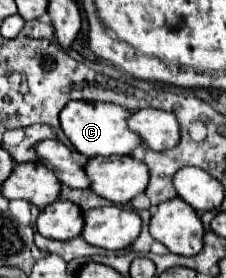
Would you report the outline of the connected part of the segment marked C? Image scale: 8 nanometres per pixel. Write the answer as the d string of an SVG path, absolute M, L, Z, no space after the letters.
M70 101L60 111L60 127L64 135L70 139L74 149L82 153L84 157L96 157L96 155L128 155L134 147L142 143L142 139L128 129L126 119L130 117L130 111L120 105L110 103L88 103L88 101Z

